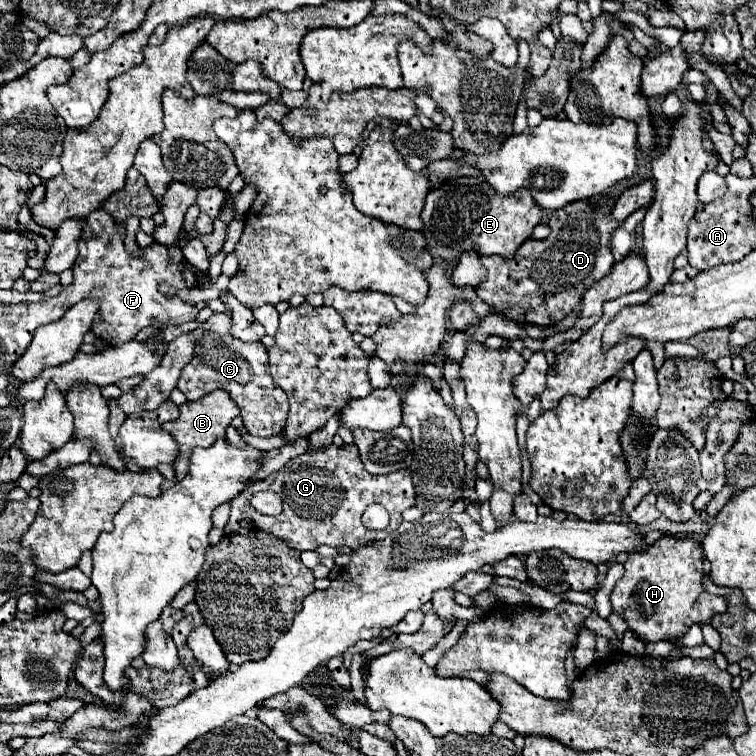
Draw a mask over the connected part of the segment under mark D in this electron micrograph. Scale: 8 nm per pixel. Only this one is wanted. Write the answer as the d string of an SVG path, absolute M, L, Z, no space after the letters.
M588 200L572 202L560 210L554 210L548 226L550 236L546 240L526 240L512 260L500 256L484 256L482 264L488 276L478 284L478 298L484 300L492 312L516 322L554 326L568 316L580 302L580 294L610 274L614 256L610 250L610 236L620 222L602 214Z

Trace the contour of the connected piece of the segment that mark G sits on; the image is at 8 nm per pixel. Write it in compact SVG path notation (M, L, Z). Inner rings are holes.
M332 444L332 446L328 446L328 448L320 450L320 452L304 452L302 456L292 458L280 472L276 472L276 474L272 474L272 476L268 476L264 480L258 480L248 490L240 492L232 500L230 520L228 520L228 524L226 524L224 530L226 532L234 532L234 524L238 524L240 520L252 520L252 524L258 530L264 530L264 532L272 534L274 538L282 538L290 548L300 550L300 552L302 550L316 550L320 544L358 548L358 546L368 544L370 540L382 540L388 534L392 534L400 526L400 522L402 522L402 516L400 514L406 508L412 508L414 506L414 498L416 498L416 494L414 494L414 486L412 486L412 471L409 468L392 472L388 476L372 476L364 468L356 446L344 444L342 448L338 448L338 446ZM262 490L274 490L284 500L282 514L278 514L278 516L264 516L264 514L260 514L258 510L254 510L250 506L250 498L256 492L262 492ZM370 504L382 504L388 510L390 524L384 530L370 530L370 528L364 528L364 524L360 522L360 516L364 514L364 510Z

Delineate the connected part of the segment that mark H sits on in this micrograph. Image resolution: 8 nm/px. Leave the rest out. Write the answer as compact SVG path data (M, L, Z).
M662 536L644 552L630 552L624 562L624 576L616 582L612 590L612 608L626 620L628 628L644 642L660 642L670 638L680 638L692 624L706 624L712 616L726 610L726 600L722 596L712 596L702 588L702 546L688 538Z

